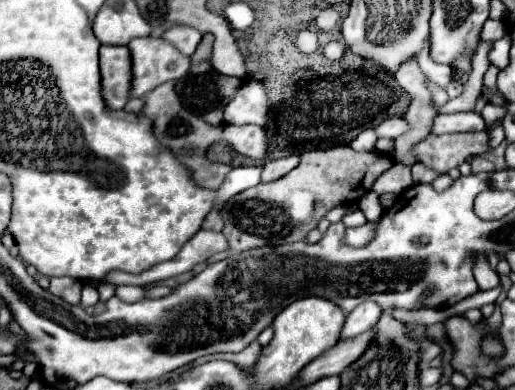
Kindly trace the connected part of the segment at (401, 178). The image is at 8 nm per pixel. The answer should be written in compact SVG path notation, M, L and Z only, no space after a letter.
M395 164L391 170L387 170L375 184L373 190L377 194L385 194L385 192L405 192L407 188L411 188L415 182L411 178L411 168L405 164Z

